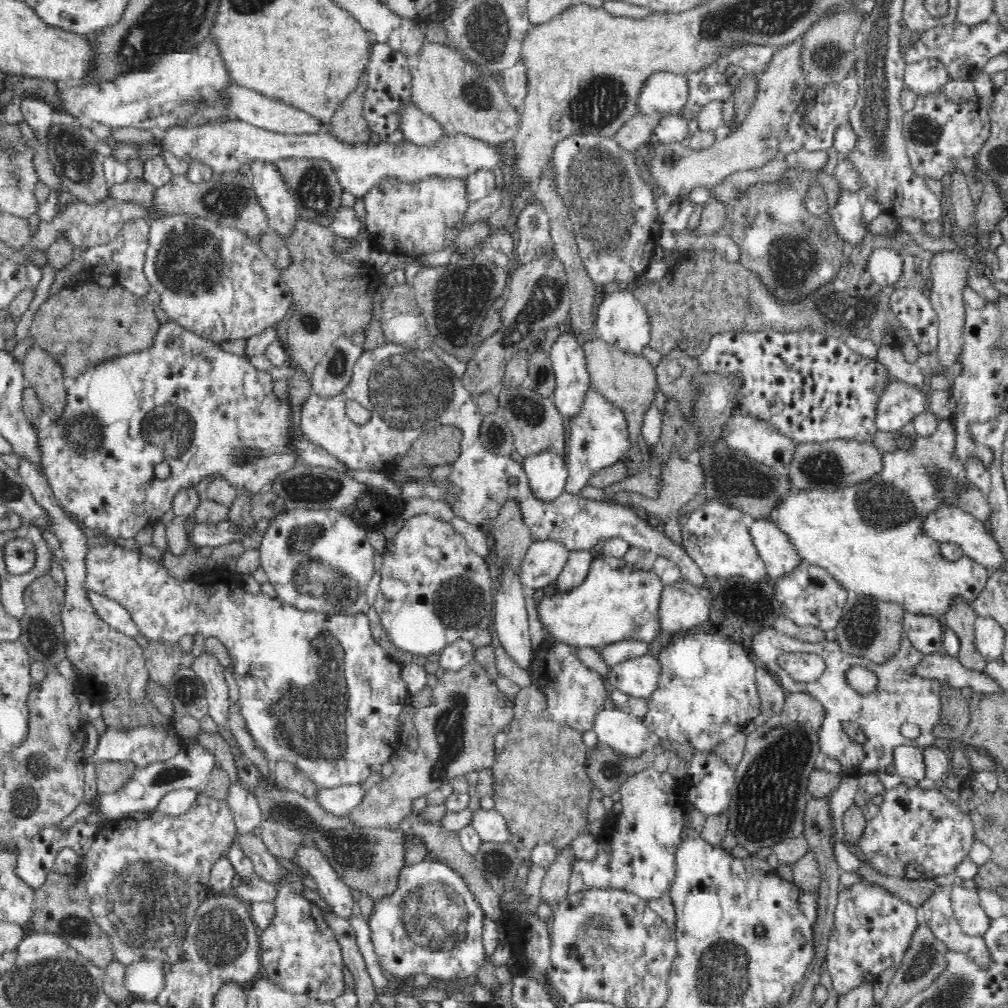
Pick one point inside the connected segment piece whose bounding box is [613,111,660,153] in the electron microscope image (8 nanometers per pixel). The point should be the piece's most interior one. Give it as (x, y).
(633, 133)

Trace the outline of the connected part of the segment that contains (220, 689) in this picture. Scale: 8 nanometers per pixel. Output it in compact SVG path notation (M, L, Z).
M205 650L198 658L195 658L191 671L202 680L206 687L205 697L208 701L210 717L219 728L226 728L230 695L220 660L214 656L214 652Z

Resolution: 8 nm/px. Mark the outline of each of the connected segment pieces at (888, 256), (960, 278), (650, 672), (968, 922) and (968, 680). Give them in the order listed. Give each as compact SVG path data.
M875 248L869 256L867 268L876 284L889 288L900 280L903 264L902 255L898 252L888 248Z
M938 252L933 254L930 262L930 276L932 289L930 301L939 318L939 335L937 338L937 360L942 368L950 368L954 362L960 360L964 350L964 326L966 311L964 297L962 297L963 286L966 284L968 268L973 262L973 257L955 252Z
M650 655L622 661L611 668L609 684L624 695L648 699L658 691L660 661Z
M954 884L948 888L953 915L966 937L981 939L990 928L989 918L979 903L978 889Z
M941 653L926 655L916 666L912 666L912 675L924 680L936 680L940 685L963 689L970 687L974 692L985 694L1004 693L996 687L996 681L988 679L982 672L968 670L956 657Z

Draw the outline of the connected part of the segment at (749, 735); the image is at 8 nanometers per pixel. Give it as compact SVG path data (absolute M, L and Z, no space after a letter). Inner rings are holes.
M793 693L786 696L779 715L769 717L768 722L758 726L756 730L749 728L745 731L745 748L741 763L734 768L735 784L727 813L730 836L734 836L737 844L742 845L751 854L758 852L760 848L772 847L784 840L804 835L805 808L811 798L807 784L819 753L817 731L820 730L824 718L824 708L815 698L806 693Z

